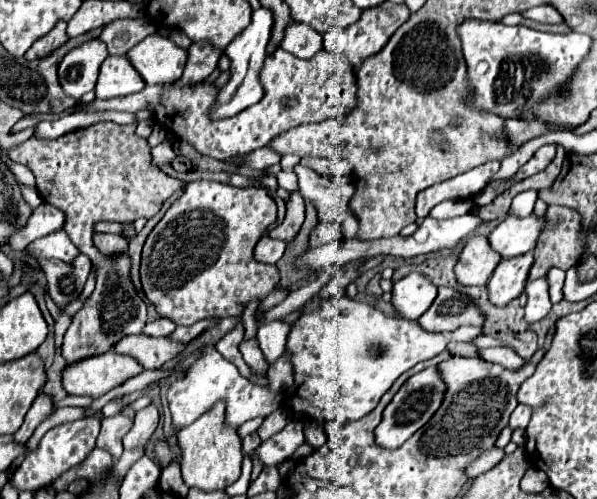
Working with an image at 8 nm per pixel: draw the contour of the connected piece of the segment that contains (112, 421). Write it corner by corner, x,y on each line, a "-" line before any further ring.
115,415
101,421
101,433
97,437
97,447
105,449
113,455
113,459
119,459
123,453
123,437
133,427
133,421
125,415

